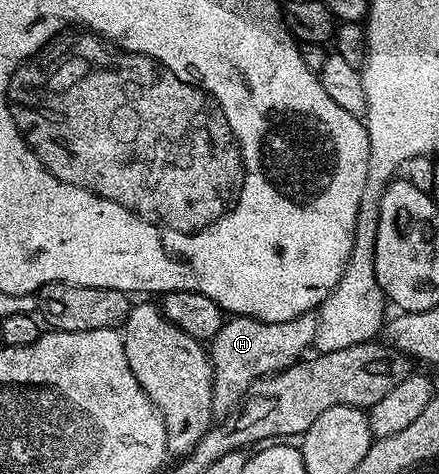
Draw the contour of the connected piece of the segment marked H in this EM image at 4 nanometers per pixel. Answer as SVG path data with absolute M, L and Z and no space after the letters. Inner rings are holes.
M317 313L301 314L283 322L262 322L258 318L230 316L223 321L220 332L208 343L211 368L212 404L215 415L225 416L237 411L241 401L254 389L255 382L279 370L287 370L307 353L320 321Z

